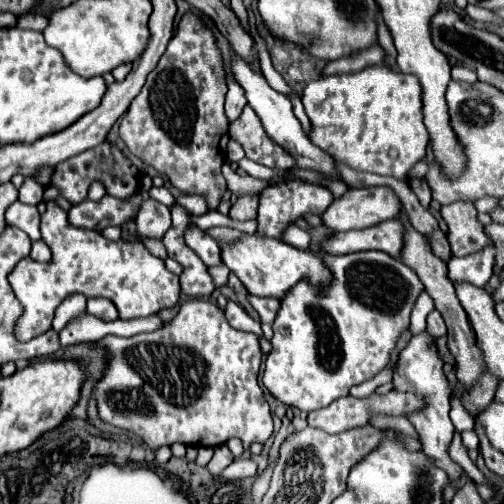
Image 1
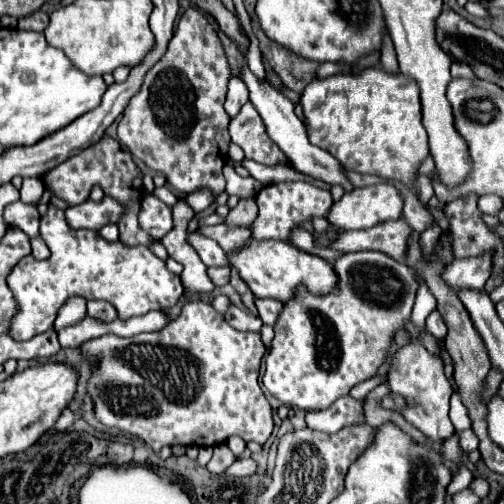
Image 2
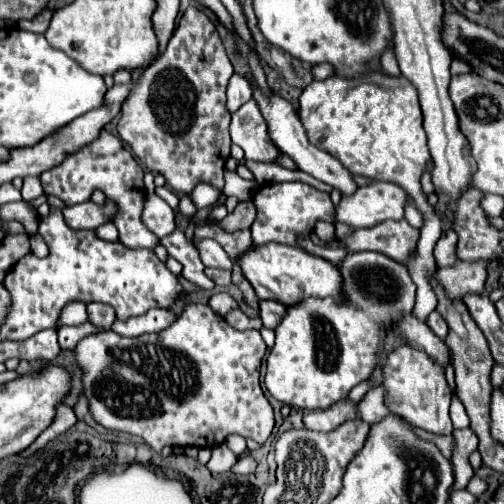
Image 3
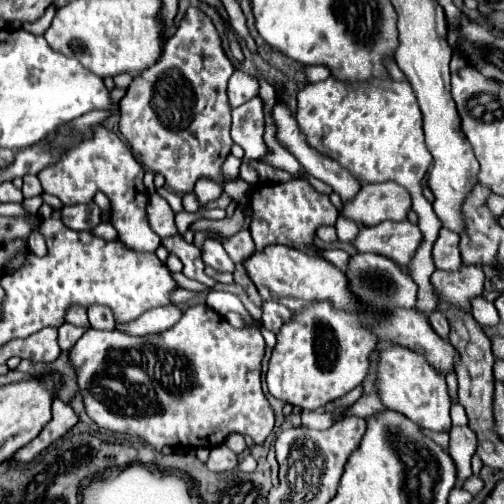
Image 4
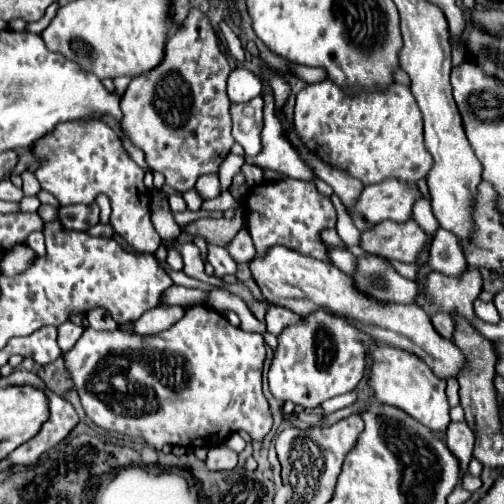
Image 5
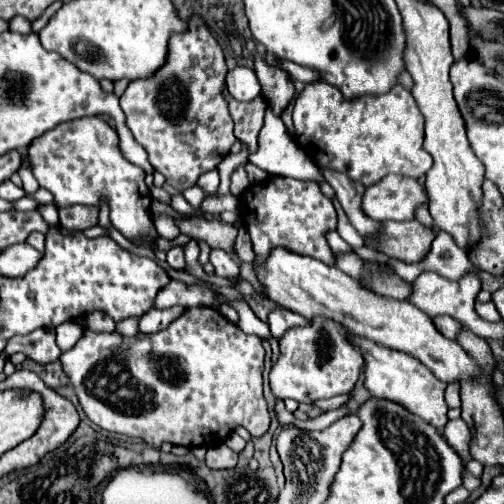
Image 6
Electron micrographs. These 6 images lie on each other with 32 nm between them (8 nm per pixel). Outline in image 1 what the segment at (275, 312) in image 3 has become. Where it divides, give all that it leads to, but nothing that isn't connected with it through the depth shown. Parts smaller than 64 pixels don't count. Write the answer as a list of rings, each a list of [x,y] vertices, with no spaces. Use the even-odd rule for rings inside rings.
[[[250,296],[250,304],[256,308],[256,312],[260,314],[260,320],[266,324],[272,324],[278,310],[280,310],[280,300],[276,298],[256,298]]]

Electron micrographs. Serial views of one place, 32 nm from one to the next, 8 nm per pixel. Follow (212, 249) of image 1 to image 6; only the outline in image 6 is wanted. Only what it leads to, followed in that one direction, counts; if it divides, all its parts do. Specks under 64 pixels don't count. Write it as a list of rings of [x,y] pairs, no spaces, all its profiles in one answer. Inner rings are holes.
[[[212,250],[210,252],[210,262],[216,268],[218,276],[226,276],[226,278],[238,278],[238,264],[224,252],[224,250]]]

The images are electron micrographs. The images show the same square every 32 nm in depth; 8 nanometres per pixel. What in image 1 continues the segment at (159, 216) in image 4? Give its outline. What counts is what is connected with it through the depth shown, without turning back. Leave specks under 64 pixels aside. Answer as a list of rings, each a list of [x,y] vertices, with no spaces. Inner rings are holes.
[[[146,198],[138,210],[136,224],[148,238],[161,239],[172,226],[170,208],[154,198]]]

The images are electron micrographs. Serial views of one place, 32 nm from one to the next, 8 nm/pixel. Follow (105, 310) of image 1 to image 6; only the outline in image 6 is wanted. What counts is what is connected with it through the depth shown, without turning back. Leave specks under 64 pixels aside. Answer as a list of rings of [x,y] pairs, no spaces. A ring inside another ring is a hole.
[[[96,312],[86,318],[86,326],[92,332],[114,332],[114,320],[110,316],[104,316],[104,312]]]

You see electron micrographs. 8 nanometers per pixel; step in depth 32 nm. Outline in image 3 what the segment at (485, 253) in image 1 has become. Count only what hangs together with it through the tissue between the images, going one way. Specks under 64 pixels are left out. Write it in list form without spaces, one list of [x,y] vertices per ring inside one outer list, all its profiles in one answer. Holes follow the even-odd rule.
[[[458,262],[454,268],[440,268],[434,280],[452,300],[464,302],[466,294],[482,294],[486,282],[486,262]]]

